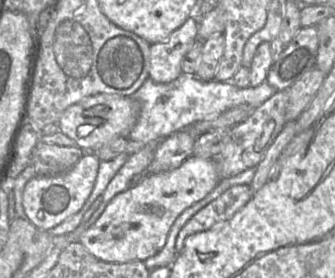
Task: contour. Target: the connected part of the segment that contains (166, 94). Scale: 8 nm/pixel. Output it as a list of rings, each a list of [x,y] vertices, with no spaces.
[[[181,73],[170,83],[156,83],[148,78],[131,95],[139,103],[140,112],[137,123],[128,138],[145,144],[157,142],[174,132],[187,130],[194,123],[210,120],[235,107],[255,108],[277,91],[266,82],[257,87],[240,88],[230,82],[205,81],[195,74]]]

